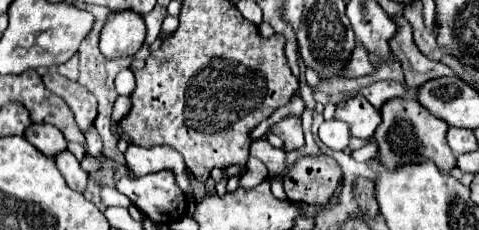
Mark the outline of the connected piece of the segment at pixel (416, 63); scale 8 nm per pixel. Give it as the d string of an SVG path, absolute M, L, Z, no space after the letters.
M395 16L395 20L399 24L399 30L389 44L391 44L391 50L393 50L395 58L403 64L407 88L419 90L425 82L429 82L433 78L455 74L449 66L445 66L441 62L433 62L433 60L421 54L421 50L413 42L411 24L403 16Z

